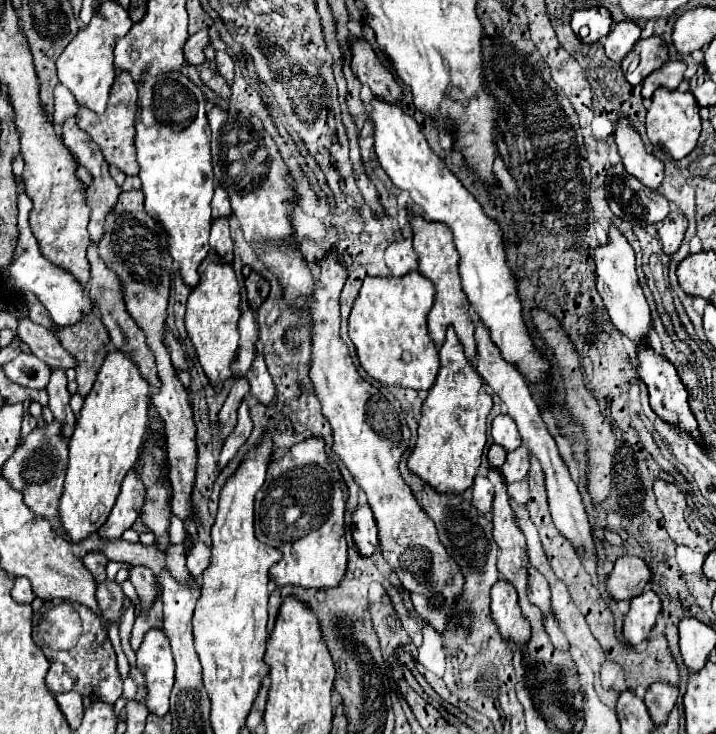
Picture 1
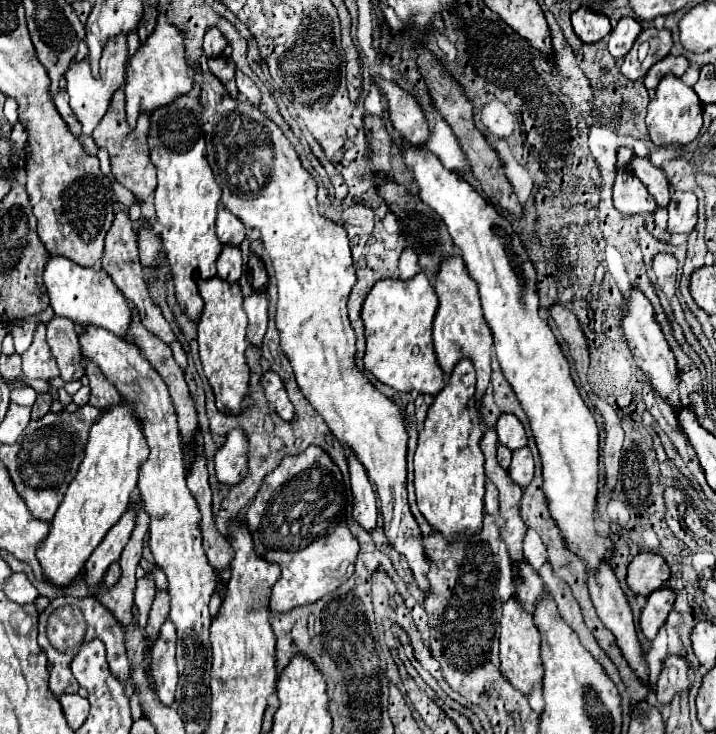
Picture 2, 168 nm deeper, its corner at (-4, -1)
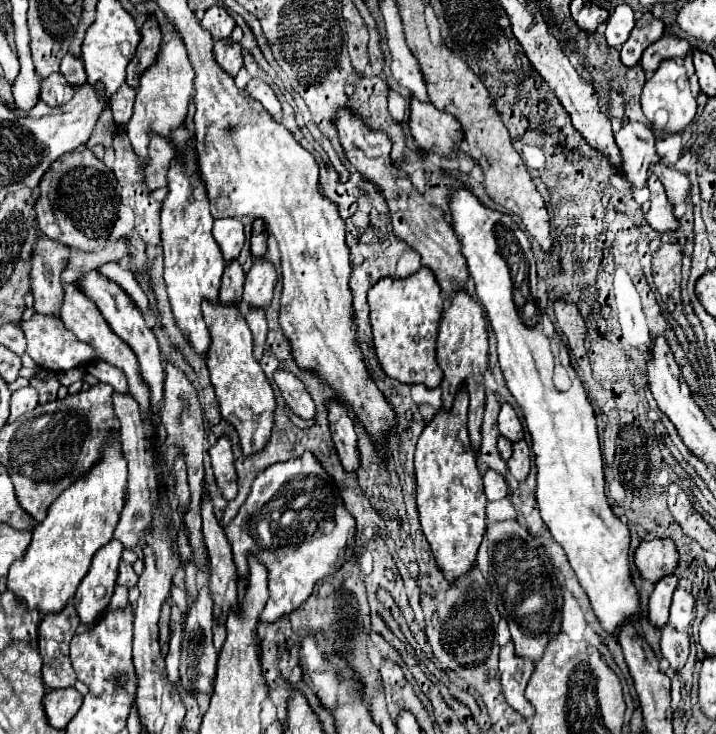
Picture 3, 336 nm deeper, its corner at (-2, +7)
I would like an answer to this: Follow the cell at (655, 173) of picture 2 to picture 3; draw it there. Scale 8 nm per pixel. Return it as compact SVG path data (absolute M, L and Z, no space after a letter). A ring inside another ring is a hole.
M650 173L650 177L648 177L648 189L650 189L650 199L642 205L646 221L658 233L674 231L678 227L678 219L674 217L672 205L666 199L666 191L662 189L662 183L658 181L658 177L654 173Z

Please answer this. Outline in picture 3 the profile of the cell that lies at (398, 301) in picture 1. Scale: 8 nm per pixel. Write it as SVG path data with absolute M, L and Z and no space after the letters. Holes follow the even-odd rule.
M422 267L418 273L404 279L382 277L382 281L370 289L368 305L374 349L384 373L408 385L422 383L426 387L438 387L442 381L442 369L436 363L436 335L444 311L444 299L434 273Z

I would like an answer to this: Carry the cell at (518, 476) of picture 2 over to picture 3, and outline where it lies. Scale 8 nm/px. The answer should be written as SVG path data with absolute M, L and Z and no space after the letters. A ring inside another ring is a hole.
M524 439L514 443L514 453L508 461L508 469L516 481L526 481L530 471L530 449Z

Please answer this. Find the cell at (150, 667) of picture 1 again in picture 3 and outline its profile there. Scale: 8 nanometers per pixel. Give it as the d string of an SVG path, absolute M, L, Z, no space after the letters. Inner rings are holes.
M172 605L172 617L170 617L170 651L166 655L166 677L170 683L176 683L178 679L178 659L180 659L180 623L182 613L176 605Z

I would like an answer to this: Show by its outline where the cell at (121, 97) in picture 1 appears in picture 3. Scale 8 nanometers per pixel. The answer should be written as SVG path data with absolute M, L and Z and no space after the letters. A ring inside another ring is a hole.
M150 133L148 159L140 159L142 161L142 181L146 181L148 189L166 187L166 171L174 155L176 155L174 147L164 137Z

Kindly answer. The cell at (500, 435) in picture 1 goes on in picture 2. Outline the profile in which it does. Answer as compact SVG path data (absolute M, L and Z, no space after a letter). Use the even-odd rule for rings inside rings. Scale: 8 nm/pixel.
M502 413L498 423L496 423L496 431L498 431L498 439L502 445L506 445L508 449L516 451L520 447L526 445L526 433L522 423L518 421L516 415L510 413Z

